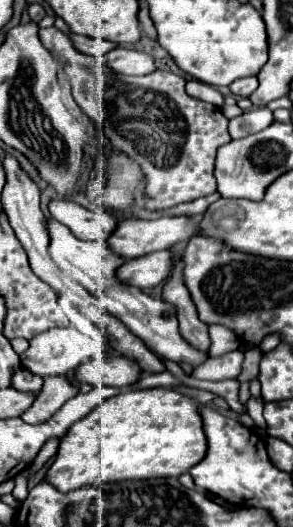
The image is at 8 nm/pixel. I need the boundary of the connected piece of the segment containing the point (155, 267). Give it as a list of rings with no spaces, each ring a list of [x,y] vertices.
[[[165,249],[165,251],[155,251],[149,255],[125,261],[123,267],[117,271],[117,277],[123,283],[135,285],[139,289],[147,289],[167,281],[173,267],[175,267],[173,253]]]

